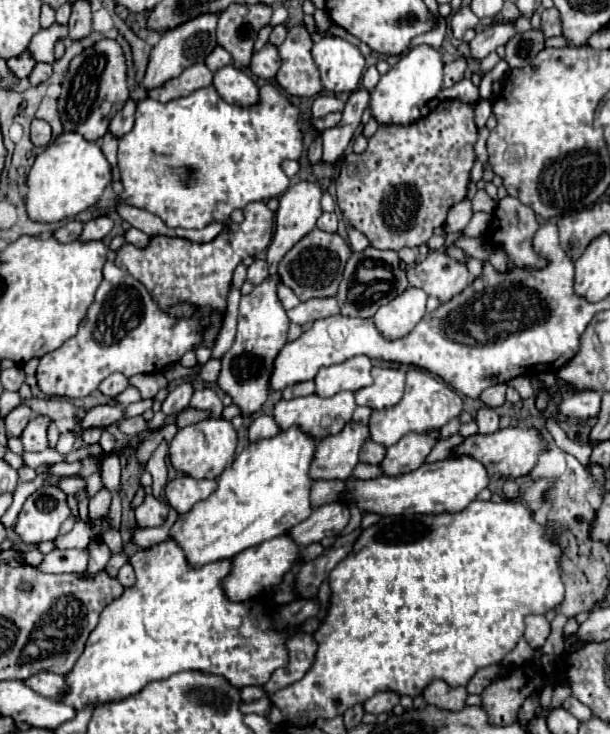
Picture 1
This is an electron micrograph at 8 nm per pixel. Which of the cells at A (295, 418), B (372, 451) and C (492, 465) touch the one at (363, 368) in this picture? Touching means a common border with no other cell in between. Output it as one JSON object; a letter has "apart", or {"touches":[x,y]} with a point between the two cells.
{"A":{"touches":[333,395]},"B":"apart","C":"apart"}

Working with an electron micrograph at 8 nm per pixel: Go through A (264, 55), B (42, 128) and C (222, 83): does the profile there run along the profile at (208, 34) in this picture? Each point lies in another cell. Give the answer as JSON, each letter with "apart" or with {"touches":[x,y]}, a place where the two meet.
{"A":"apart","B":"apart","C":"apart"}

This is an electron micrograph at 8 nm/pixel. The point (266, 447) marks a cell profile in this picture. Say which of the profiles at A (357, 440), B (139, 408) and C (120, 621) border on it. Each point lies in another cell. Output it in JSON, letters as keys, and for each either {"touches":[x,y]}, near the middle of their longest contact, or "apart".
{"A":{"touches":[310,463]},"B":"apart","C":{"touches":[186,559]}}

